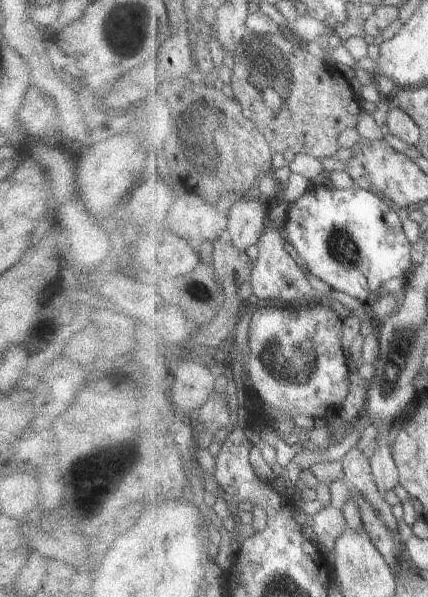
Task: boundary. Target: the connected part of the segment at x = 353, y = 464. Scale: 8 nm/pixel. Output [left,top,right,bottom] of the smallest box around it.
[344,447,401,538]

